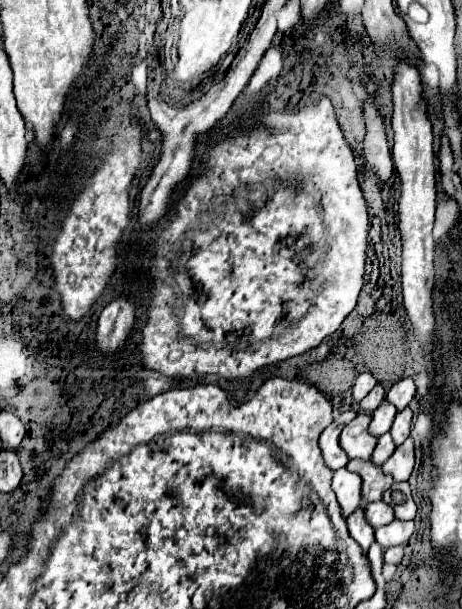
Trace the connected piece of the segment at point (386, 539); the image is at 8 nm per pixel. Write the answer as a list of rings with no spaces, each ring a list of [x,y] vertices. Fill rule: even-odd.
[[[394,519],[392,523],[376,529],[376,541],[384,549],[388,549],[388,547],[394,547],[394,545],[406,543],[412,533],[414,533],[414,521],[398,521],[398,519]]]

